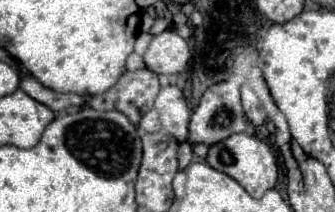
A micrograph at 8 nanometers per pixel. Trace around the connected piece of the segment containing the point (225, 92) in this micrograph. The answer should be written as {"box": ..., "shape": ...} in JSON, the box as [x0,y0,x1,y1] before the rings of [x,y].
{"box":[189,80,255,144],"shape":[[[227,80],[215,86],[209,86],[199,102],[199,106],[195,108],[193,116],[191,116],[191,124],[189,124],[189,144],[195,142],[203,142],[203,144],[215,144],[221,142],[223,138],[229,138],[231,134],[237,132],[245,132],[245,134],[255,134],[255,126],[247,120],[243,106],[241,106],[241,98],[239,98],[239,82],[237,80]]]}

